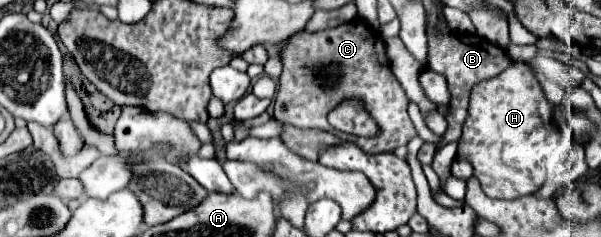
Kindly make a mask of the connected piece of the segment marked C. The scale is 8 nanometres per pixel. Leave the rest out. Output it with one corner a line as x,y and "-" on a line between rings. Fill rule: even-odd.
354,18
342,26
320,32
298,32
284,42
280,60
284,70
274,102
276,120
296,128
318,128
332,132
342,140
356,142
368,154
392,152
416,136
414,124
408,116
410,100
390,70
386,42
364,20
-
344,100
360,100
366,106
366,112
378,124
378,136
348,136
328,124
330,110
334,110

